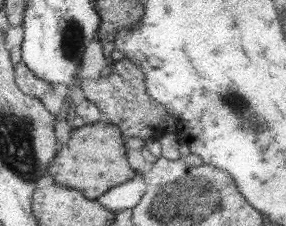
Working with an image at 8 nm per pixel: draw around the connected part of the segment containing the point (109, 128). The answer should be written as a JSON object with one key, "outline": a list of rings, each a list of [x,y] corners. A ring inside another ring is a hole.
{"outline":[[[96,122],[72,129],[66,144],[57,143],[47,175],[54,177],[56,184],[80,191],[85,199],[96,200],[111,187],[130,181],[135,176],[135,170],[128,163],[120,130],[110,122]]]}

